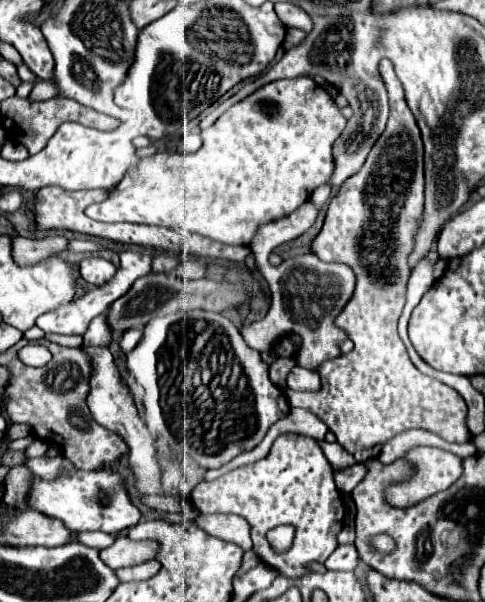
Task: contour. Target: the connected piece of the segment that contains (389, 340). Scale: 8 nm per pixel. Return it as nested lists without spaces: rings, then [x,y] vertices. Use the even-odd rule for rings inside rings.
[[[387,58],[381,60],[379,72],[389,97],[390,114],[387,128],[373,144],[363,168],[357,174],[349,176],[343,182],[337,196],[331,198],[325,224],[313,242],[313,252],[323,262],[349,264],[355,272],[354,294],[341,310],[341,314],[335,318],[335,326],[347,332],[355,348],[343,358],[339,356],[335,360],[327,360],[317,368],[317,374],[321,376],[319,392],[296,392],[289,388],[284,390],[291,406],[303,406],[315,414],[323,414],[325,424],[337,436],[337,442],[345,450],[349,450],[355,456],[355,460],[377,458],[381,446],[387,440],[409,428],[423,428],[435,432],[447,442],[465,442],[463,398],[443,382],[423,376],[411,364],[405,344],[397,334],[397,320],[405,306],[405,292],[411,276],[409,254],[415,248],[415,236],[419,234],[419,226],[423,222],[423,142],[417,122],[406,103],[403,86],[395,74],[393,64]]]

